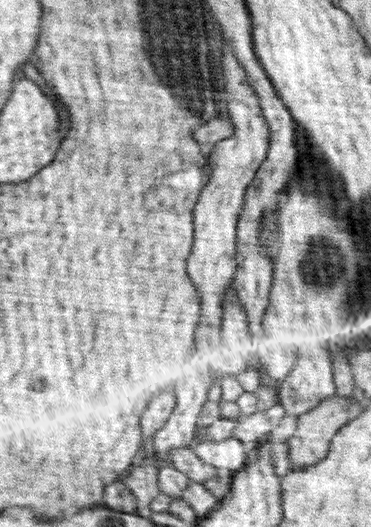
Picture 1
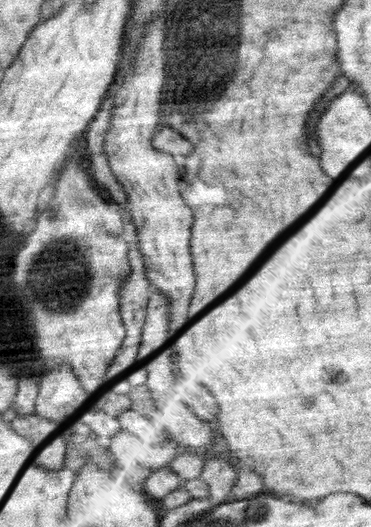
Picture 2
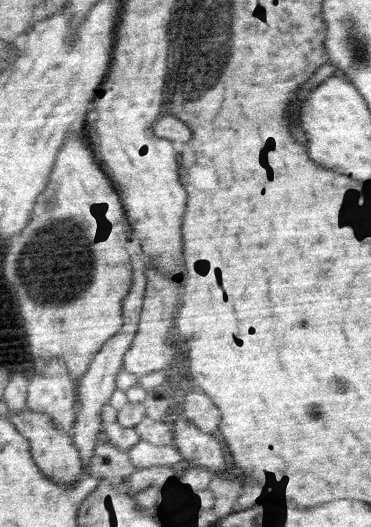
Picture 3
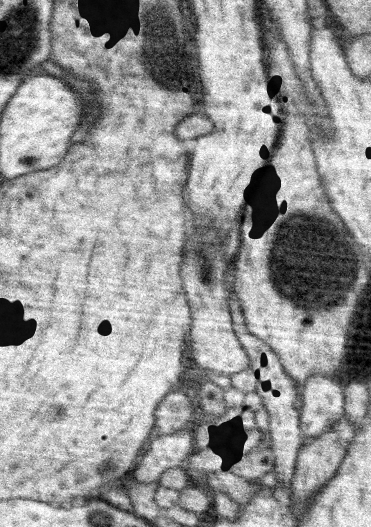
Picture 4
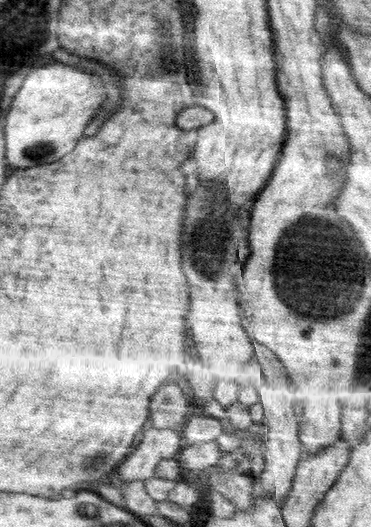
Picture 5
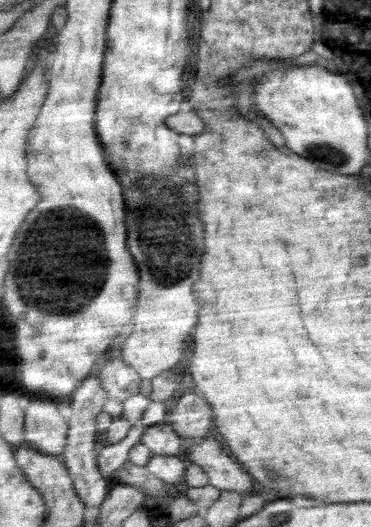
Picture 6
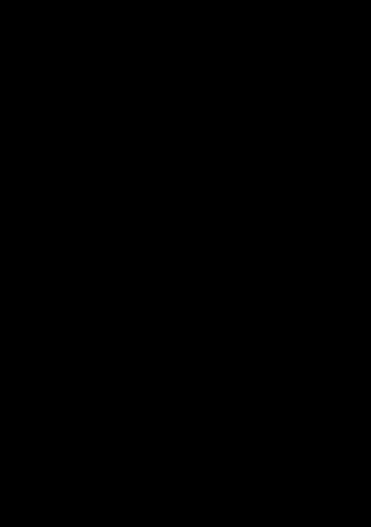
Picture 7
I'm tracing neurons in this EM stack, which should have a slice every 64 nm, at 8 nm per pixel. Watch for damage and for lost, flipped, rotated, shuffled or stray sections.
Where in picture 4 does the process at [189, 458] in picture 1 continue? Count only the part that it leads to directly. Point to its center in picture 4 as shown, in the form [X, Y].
[242, 491]

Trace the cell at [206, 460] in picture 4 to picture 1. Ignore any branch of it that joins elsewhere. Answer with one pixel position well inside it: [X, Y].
[229, 455]

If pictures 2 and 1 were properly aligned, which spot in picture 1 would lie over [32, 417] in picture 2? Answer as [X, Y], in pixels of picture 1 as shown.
[339, 407]

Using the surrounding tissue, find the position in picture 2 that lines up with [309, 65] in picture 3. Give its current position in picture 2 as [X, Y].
[314, 76]

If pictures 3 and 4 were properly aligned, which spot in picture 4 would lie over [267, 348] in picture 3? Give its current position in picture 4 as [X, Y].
[103, 348]

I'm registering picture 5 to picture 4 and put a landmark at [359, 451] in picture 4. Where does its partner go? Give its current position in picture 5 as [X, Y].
[354, 458]

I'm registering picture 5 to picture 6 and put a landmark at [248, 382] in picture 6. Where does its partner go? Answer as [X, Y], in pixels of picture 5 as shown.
[115, 372]

